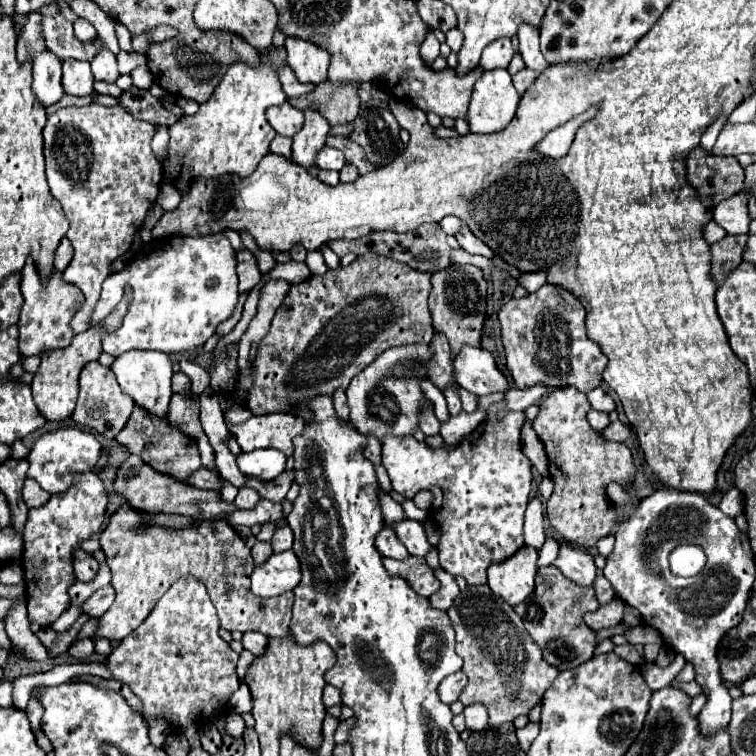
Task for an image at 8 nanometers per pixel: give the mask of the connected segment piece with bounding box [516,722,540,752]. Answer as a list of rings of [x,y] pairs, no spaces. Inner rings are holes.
[[[528,724],[528,726],[524,726],[524,728],[520,728],[520,730],[516,730],[516,736],[518,736],[518,744],[520,744],[520,748],[526,752],[528,748],[530,748],[530,744],[534,742],[534,738],[538,736],[538,730],[540,730],[540,726],[538,724]]]

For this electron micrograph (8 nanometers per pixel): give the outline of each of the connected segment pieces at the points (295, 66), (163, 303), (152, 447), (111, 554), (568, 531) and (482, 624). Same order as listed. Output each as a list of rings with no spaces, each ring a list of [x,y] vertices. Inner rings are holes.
[[[286,38],[286,62],[294,70],[298,82],[320,84],[326,80],[326,70],[330,62],[330,54],[306,40]]]
[[[224,234],[154,240],[124,270],[106,278],[90,326],[100,324],[116,308],[126,284],[134,288],[134,298],[122,326],[104,336],[104,352],[120,356],[128,350],[160,350],[166,354],[194,350],[204,346],[216,326],[232,316],[238,302],[236,252]]]
[[[140,406],[134,408],[128,424],[116,436],[116,442],[126,446],[130,450],[130,454],[140,456],[154,470],[168,474],[168,476],[172,476],[174,480],[180,480],[180,482],[186,482],[192,476],[192,472],[196,472],[202,466],[198,448],[190,446],[188,436],[184,436],[180,430],[170,428],[166,418],[156,418],[156,416],[148,414],[146,410],[142,410]]]
[[[124,504],[100,534],[100,546],[112,572],[110,584],[116,590],[116,600],[110,610],[98,618],[98,630],[92,640],[106,638],[118,642],[126,638],[148,618],[162,594],[184,576],[192,576],[206,586],[224,630],[252,630],[272,638],[288,634],[294,592],[284,592],[276,598],[258,598],[250,592],[250,572],[254,570],[250,548],[224,520],[202,522],[184,530],[168,530],[144,524],[142,512]],[[136,526],[146,526],[146,532],[138,532]]]
[[[554,388],[540,404],[538,416],[532,420],[534,432],[544,442],[550,460],[550,476],[554,480],[554,494],[546,502],[550,524],[564,542],[584,548],[596,546],[596,542],[608,536],[616,526],[616,512],[606,498],[608,482],[614,480],[622,486],[632,482],[634,492],[654,492],[644,474],[636,470],[630,450],[624,444],[604,440],[590,428],[586,422],[588,410],[590,402],[586,394],[576,388]]]
[[[468,586],[454,600],[448,616],[456,630],[456,652],[464,660],[462,670],[468,676],[468,686],[464,688],[460,702],[466,706],[474,702],[484,704],[490,714],[490,726],[528,716],[558,676],[558,670],[544,662],[542,650],[528,636],[522,618],[510,604],[494,596],[488,586]]]

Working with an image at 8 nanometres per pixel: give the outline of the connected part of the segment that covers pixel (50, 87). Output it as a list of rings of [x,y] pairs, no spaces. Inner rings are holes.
[[[46,50],[42,54],[36,54],[34,60],[34,82],[32,82],[32,90],[38,96],[40,104],[44,108],[60,102],[60,98],[64,96],[64,88],[62,88],[62,64],[58,62],[58,58]]]

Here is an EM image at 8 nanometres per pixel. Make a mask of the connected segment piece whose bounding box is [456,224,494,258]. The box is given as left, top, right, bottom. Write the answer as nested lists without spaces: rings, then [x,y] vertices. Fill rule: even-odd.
[[[462,224],[462,232],[456,234],[456,240],[458,240],[460,246],[462,246],[466,252],[470,252],[470,254],[480,254],[480,256],[486,256],[486,258],[494,258],[494,252],[492,252],[482,240],[478,240],[478,238],[466,228],[466,224]]]

